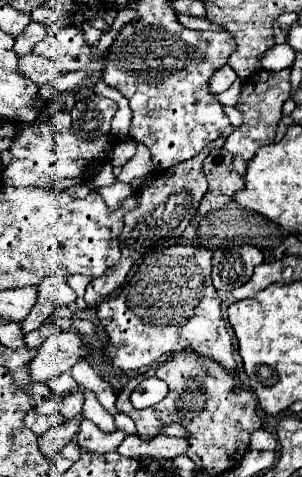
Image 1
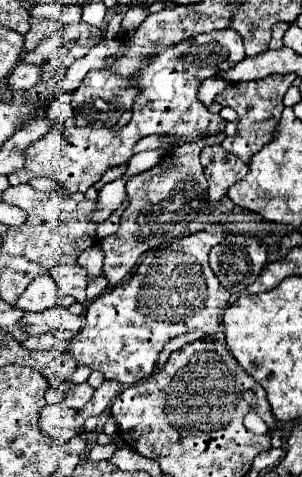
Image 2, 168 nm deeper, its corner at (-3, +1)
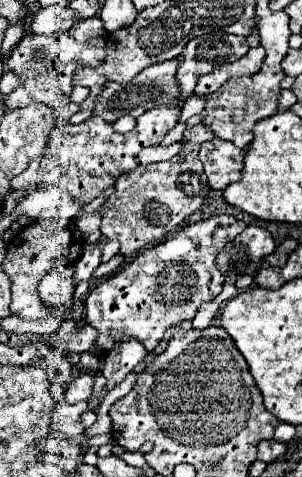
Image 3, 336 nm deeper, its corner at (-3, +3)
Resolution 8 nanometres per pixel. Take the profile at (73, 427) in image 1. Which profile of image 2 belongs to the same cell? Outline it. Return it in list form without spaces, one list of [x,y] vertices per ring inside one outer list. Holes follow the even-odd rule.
[[[104,380],[104,384],[94,392],[94,396],[84,406],[84,410],[82,412],[76,412],[76,422],[82,426],[86,422],[86,418],[100,416],[104,410],[108,410],[110,402],[120,392],[120,388],[122,388],[120,382],[116,382],[116,380]]]

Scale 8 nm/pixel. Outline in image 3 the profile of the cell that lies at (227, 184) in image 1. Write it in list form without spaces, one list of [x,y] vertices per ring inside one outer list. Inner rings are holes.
[[[214,138],[200,148],[200,162],[208,176],[208,184],[214,190],[224,190],[228,184],[240,180],[244,152],[228,140]]]

